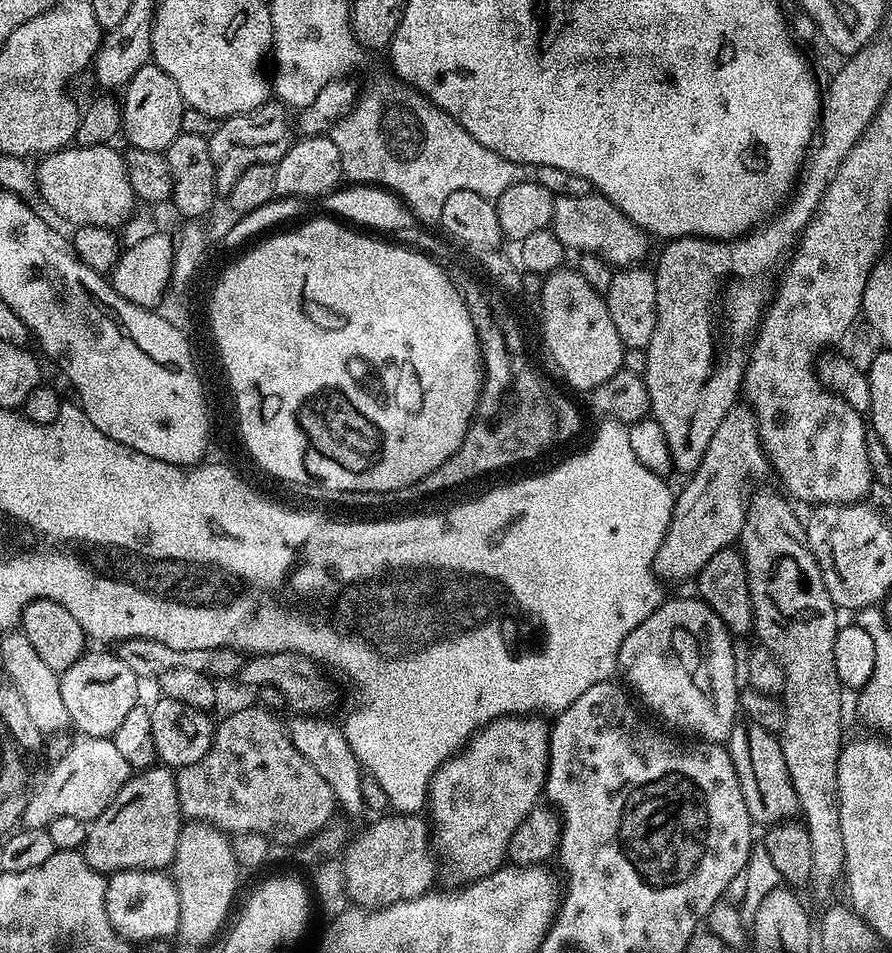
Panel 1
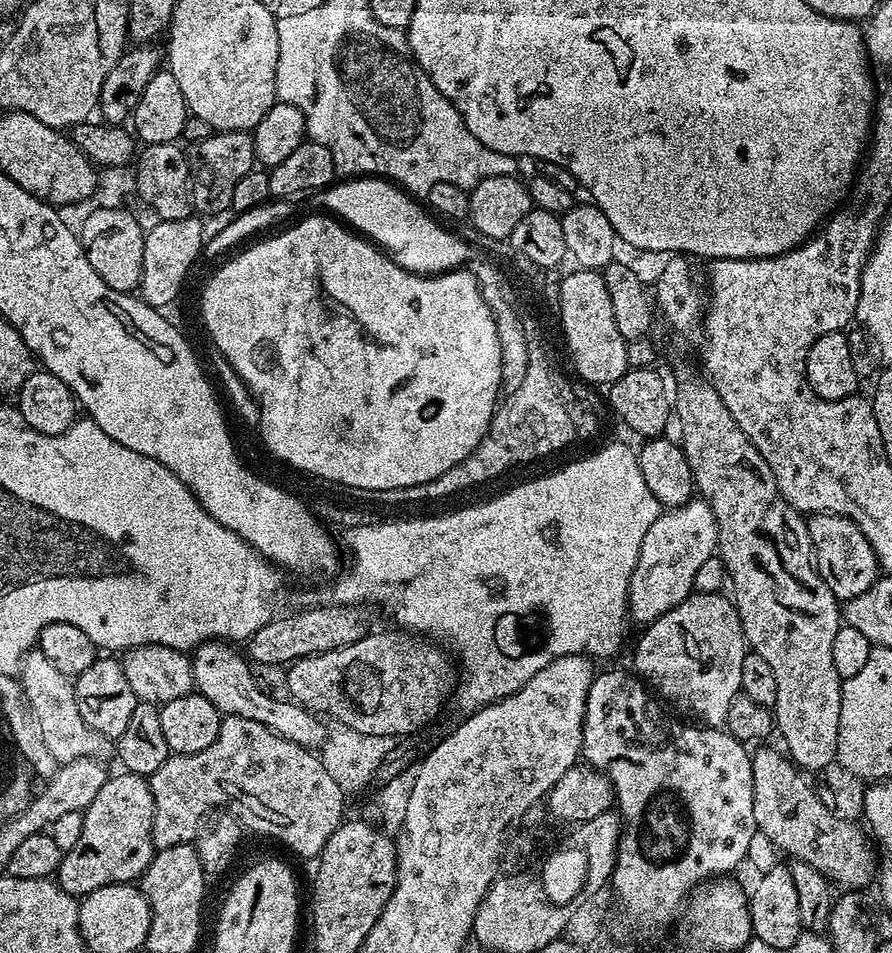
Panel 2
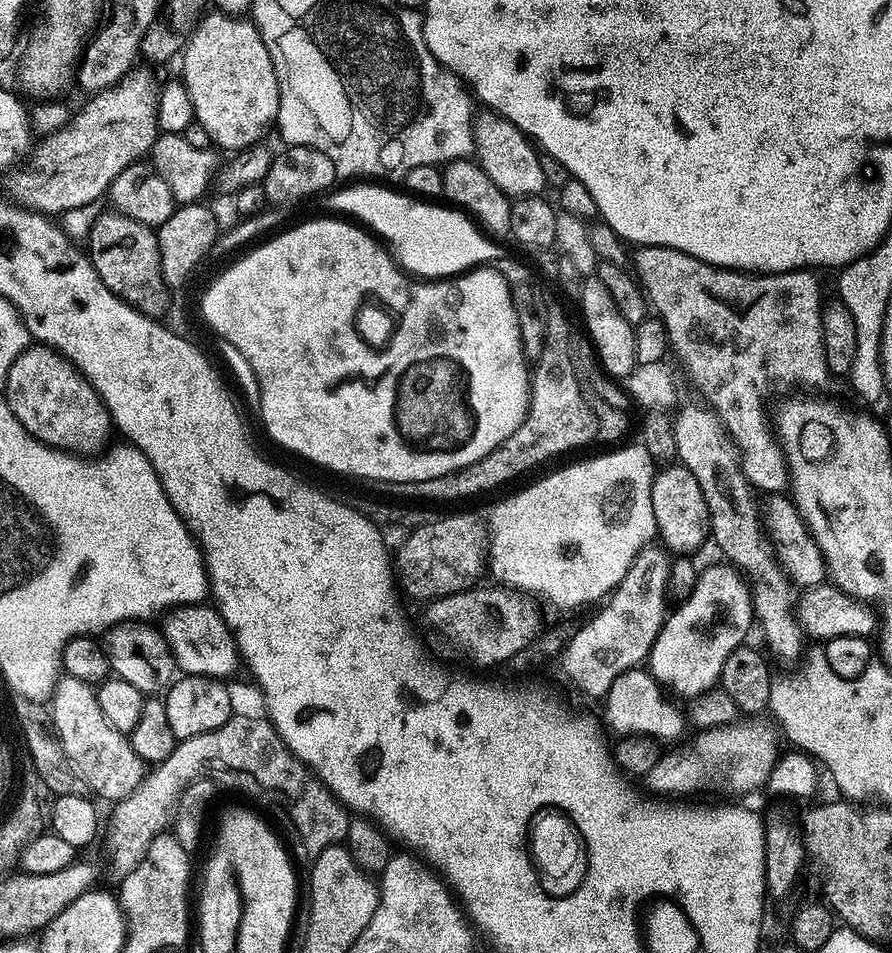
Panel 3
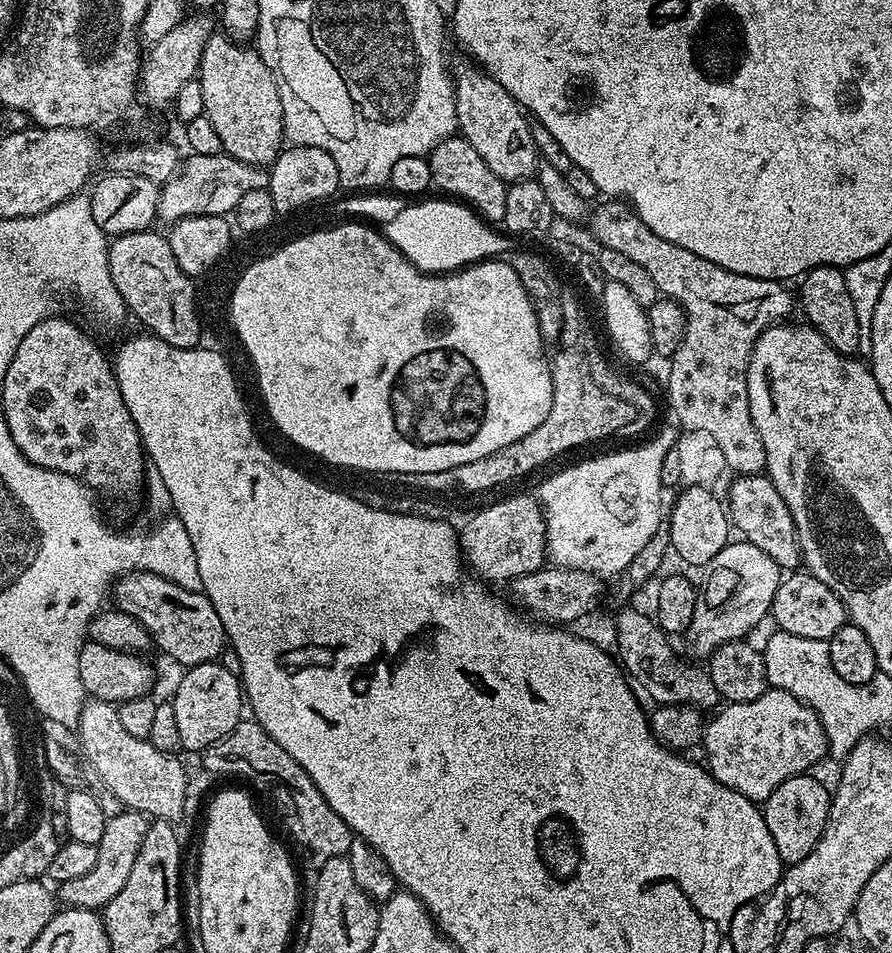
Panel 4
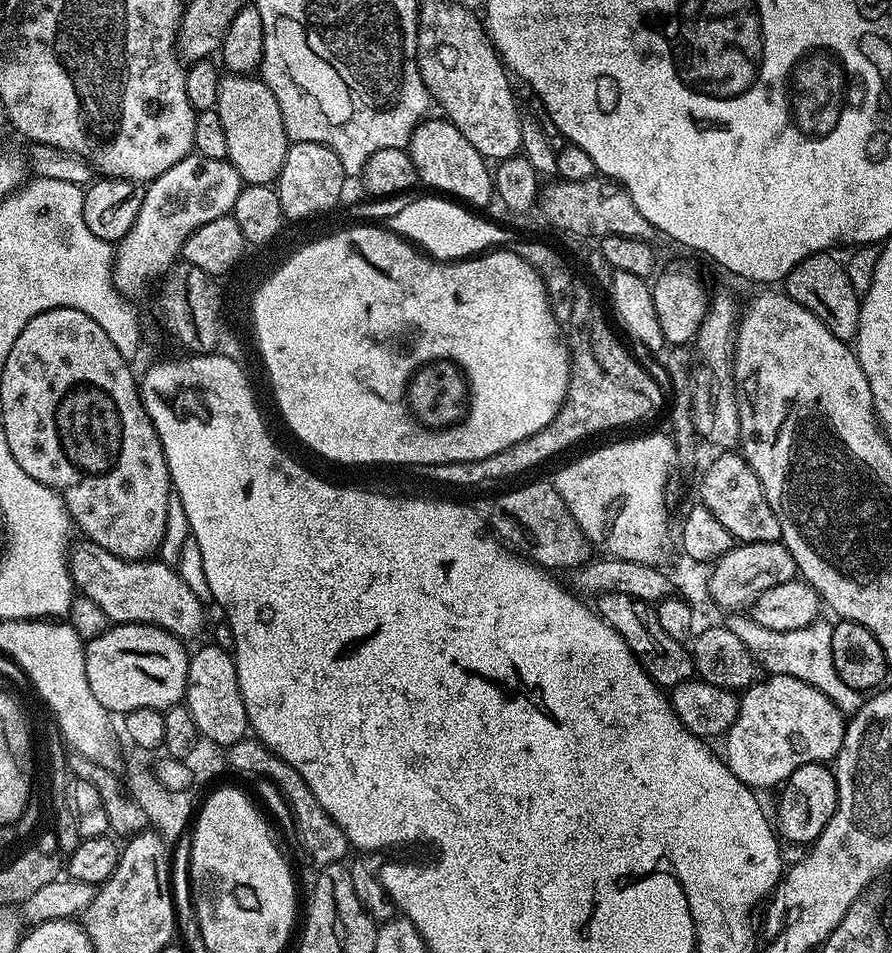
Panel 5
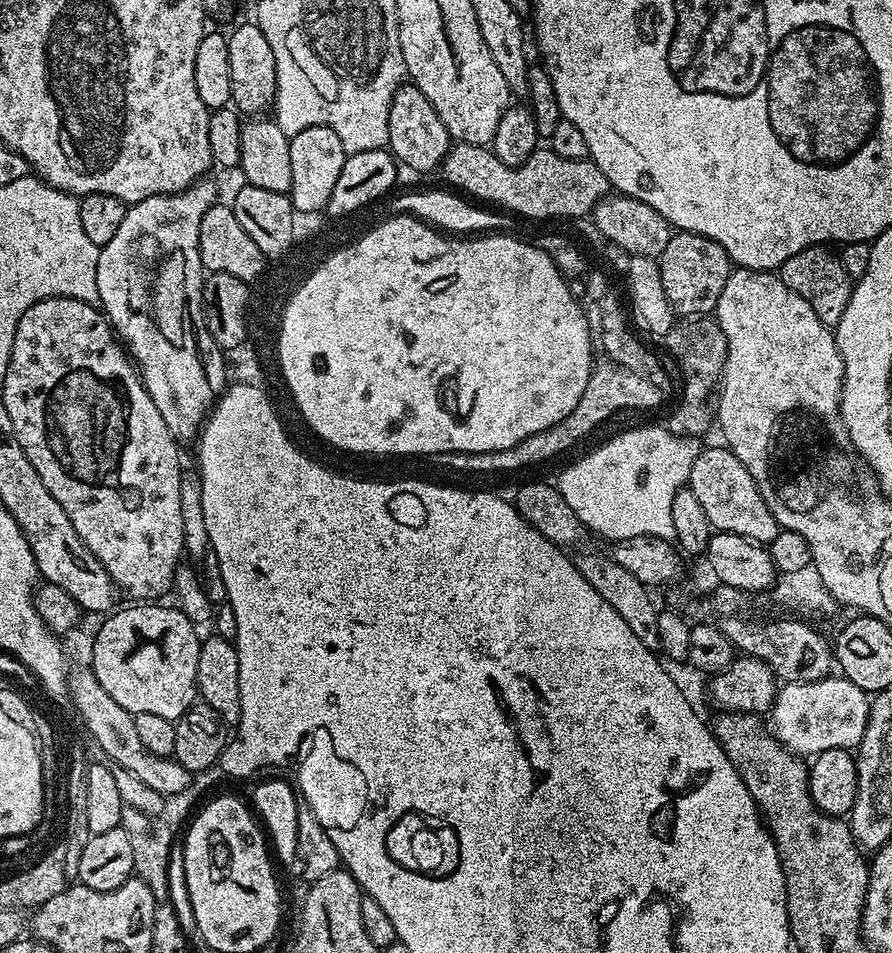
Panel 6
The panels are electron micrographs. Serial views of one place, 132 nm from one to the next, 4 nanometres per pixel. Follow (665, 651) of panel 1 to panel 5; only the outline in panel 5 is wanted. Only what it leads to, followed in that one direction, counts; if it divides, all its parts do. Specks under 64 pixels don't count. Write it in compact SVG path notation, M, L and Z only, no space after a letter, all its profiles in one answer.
M754 542L753 544L737 543L726 555L711 565L712 577L709 580L711 601L728 610L740 610L749 605L754 597L762 591L778 586L780 583L790 583L798 576L798 569L790 550L782 542Z

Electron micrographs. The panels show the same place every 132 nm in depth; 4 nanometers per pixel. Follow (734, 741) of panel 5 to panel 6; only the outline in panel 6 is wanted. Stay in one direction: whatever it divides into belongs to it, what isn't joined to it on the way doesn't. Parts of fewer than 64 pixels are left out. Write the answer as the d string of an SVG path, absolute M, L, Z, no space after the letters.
M832 674L818 681L781 685L770 709L770 726L776 739L799 756L813 756L830 749L854 750L865 733L870 708L866 692L848 679Z

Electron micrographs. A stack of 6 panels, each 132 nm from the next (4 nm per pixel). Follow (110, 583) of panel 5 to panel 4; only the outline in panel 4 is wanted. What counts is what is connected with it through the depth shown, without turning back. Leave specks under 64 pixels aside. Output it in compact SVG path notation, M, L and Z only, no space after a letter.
M129 572L128 575L117 579L114 585L114 596L115 592L115 607L130 614L130 618L142 622L142 626L152 636L153 645L157 649L160 647L162 651L168 652L170 659L177 660L178 663L184 664L183 666L219 661L220 652L226 645L222 618L218 618L218 610L214 610L210 598L204 595L203 591L186 590L153 572Z

